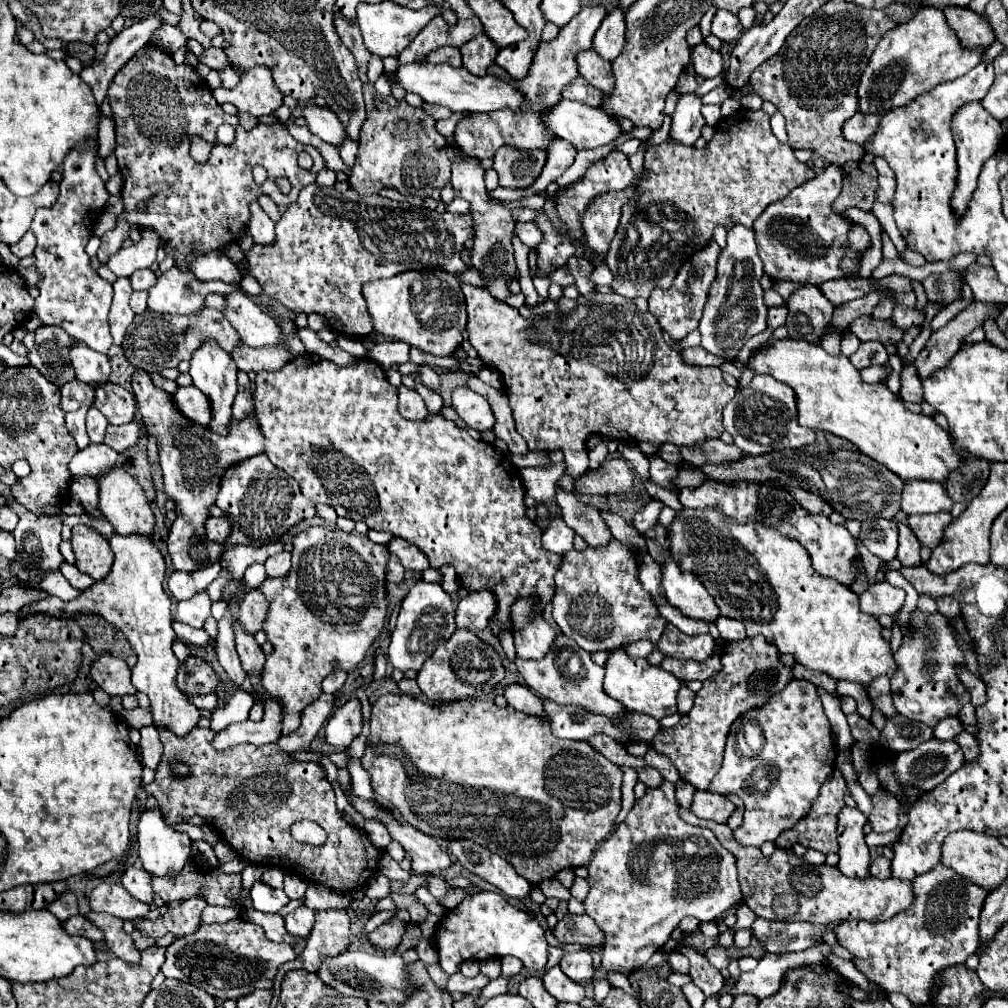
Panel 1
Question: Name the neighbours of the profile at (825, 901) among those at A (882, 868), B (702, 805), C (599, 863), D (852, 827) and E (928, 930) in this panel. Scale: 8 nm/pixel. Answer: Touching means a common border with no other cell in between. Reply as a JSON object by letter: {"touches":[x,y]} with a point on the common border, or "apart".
{"A":{"touches":[880,879]},"B":{"touches":[705,818]},"C":{"touches":[720,843]},"D":{"touches":[848,876]},"E":{"touches":[887,919]}}

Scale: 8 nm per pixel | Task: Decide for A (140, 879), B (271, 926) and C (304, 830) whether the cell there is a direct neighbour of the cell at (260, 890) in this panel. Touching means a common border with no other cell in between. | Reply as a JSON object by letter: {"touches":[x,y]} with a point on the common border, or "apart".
{"A":"apart","B":{"touches":[265,912]},"C":"apart"}

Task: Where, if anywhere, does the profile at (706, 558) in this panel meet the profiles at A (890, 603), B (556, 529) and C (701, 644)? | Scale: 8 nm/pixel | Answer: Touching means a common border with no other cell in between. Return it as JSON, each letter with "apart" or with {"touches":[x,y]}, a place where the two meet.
{"A":{"touches":[864,612]},"B":"apart","C":"apart"}

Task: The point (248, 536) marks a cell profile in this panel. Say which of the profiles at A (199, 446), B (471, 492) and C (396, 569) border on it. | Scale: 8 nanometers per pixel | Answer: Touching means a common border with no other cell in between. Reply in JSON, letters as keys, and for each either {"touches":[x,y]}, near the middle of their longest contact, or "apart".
{"A":{"touches":[229,467]},"B":{"touches":[291,476]},"C":"apart"}

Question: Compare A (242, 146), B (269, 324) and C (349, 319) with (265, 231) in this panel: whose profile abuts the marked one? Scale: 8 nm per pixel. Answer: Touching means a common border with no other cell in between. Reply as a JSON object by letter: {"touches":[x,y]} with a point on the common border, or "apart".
{"A":{"touches":[249,213]},"B":"apart","C":{"touches":[269,243]}}

